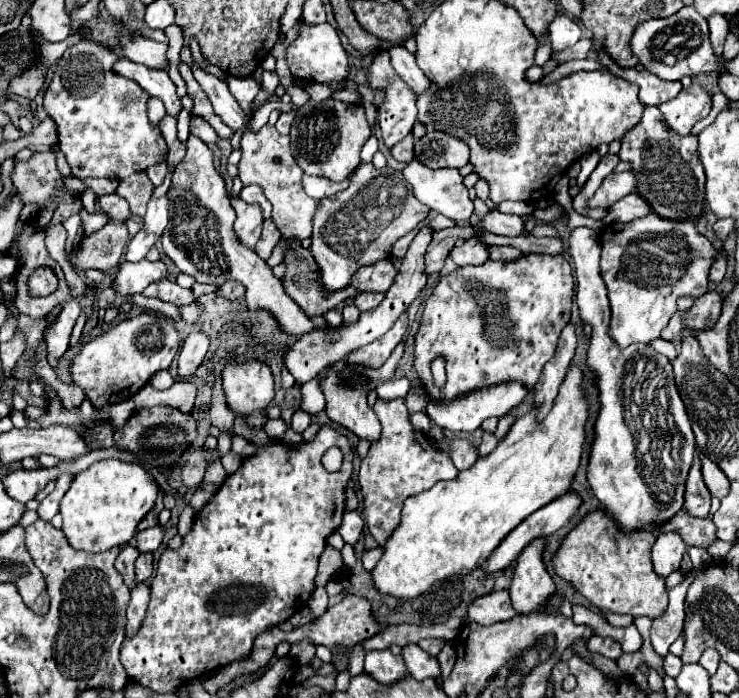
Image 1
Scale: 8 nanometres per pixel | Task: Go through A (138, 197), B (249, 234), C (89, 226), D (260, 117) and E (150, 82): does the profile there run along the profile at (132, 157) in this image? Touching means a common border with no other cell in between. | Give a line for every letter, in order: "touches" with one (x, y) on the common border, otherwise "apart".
A: touches (131, 173)
B: apart
C: apart
D: apart
E: touches (129, 79)

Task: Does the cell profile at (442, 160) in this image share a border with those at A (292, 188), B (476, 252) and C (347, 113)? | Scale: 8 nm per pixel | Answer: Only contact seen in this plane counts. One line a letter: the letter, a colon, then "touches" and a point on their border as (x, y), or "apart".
A: apart
B: apart
C: apart

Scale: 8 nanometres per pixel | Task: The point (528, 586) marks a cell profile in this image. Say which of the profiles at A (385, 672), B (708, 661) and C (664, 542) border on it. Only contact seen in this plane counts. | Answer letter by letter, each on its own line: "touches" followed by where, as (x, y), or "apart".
A: apart
B: apart
C: apart

